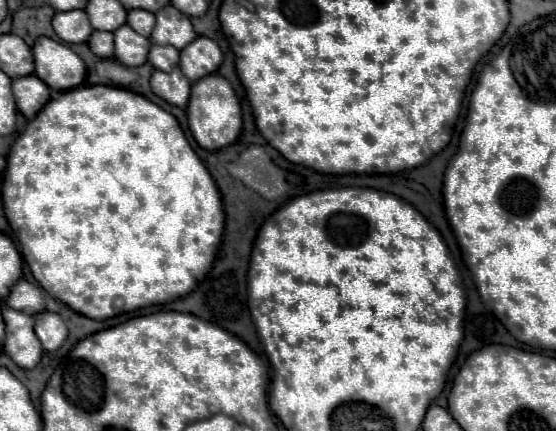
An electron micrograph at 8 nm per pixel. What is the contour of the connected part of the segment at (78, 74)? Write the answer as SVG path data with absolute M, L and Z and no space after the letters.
M49 37L37 39L33 45L35 75L55 91L67 91L83 85L85 63L67 45Z

